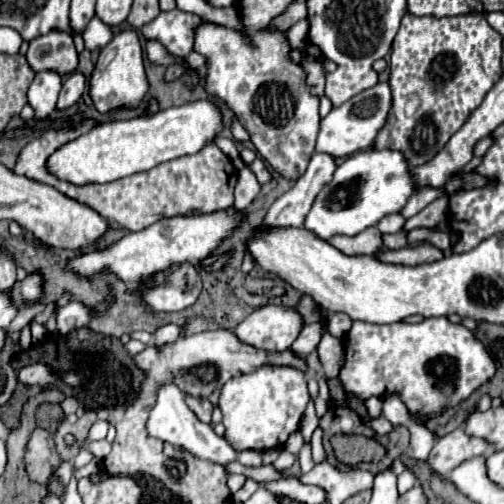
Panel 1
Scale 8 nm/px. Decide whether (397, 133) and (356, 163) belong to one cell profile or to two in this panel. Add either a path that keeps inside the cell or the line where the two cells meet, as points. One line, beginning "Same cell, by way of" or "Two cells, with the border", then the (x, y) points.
Two cells, with the border (374, 147), (378, 149), (388, 148), (404, 152), (404, 155), (407, 157), (407, 160), (409, 160), (409, 162), (413, 164), (415, 168)

